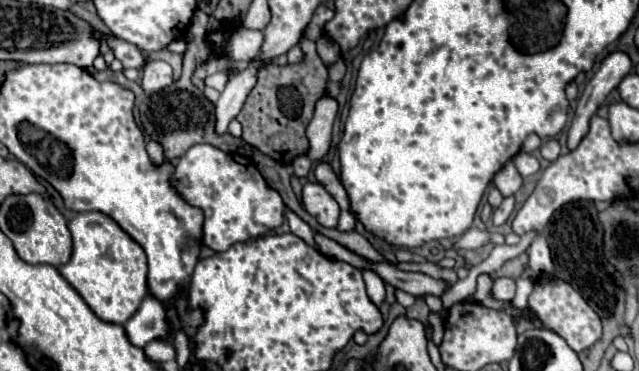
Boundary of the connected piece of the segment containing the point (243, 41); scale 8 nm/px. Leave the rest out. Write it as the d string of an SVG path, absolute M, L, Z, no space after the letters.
M238 28L228 40L228 58L234 62L250 62L262 54L264 34L258 30Z

